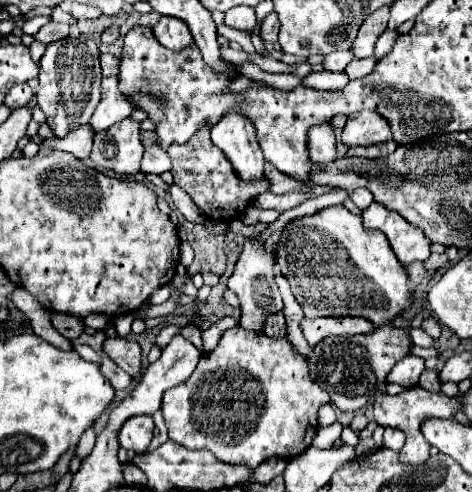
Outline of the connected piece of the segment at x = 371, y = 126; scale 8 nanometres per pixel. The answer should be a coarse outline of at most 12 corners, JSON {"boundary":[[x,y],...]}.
{"boundary":[[377,112],[349,116],[341,142],[349,148],[391,140]]}

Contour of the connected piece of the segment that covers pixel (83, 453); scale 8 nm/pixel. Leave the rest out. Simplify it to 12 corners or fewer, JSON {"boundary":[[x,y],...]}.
{"boundary":[[95,430],[81,436],[75,456],[85,460],[95,446]]}

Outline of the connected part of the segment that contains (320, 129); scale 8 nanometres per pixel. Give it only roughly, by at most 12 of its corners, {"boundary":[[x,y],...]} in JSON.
{"boundary":[[331,124],[309,128],[309,158],[315,164],[335,160]]}

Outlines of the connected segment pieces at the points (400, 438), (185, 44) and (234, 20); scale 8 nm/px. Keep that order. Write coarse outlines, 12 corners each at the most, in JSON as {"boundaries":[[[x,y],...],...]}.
{"boundaries":[[[385,428],[383,446],[401,450],[405,434],[395,428]],[[163,16],[153,34],[175,52],[193,44],[187,24]],[[231,8],[225,24],[243,32],[257,26],[253,8]]]}

